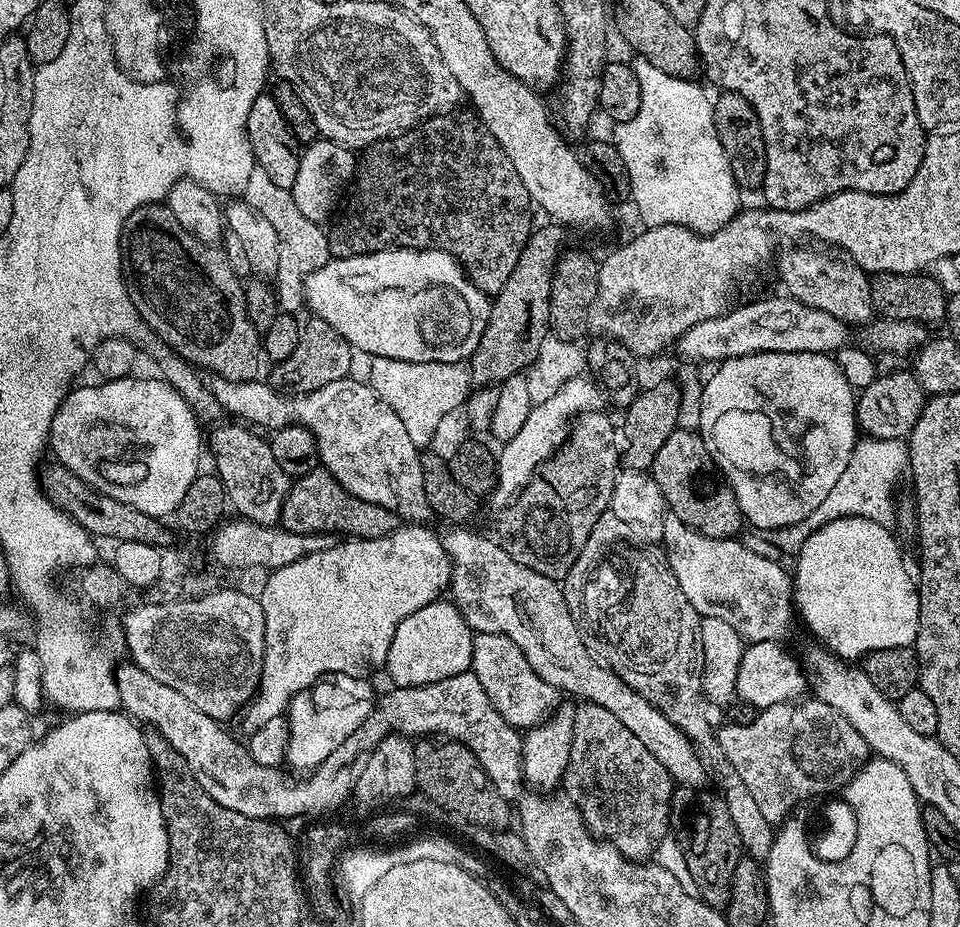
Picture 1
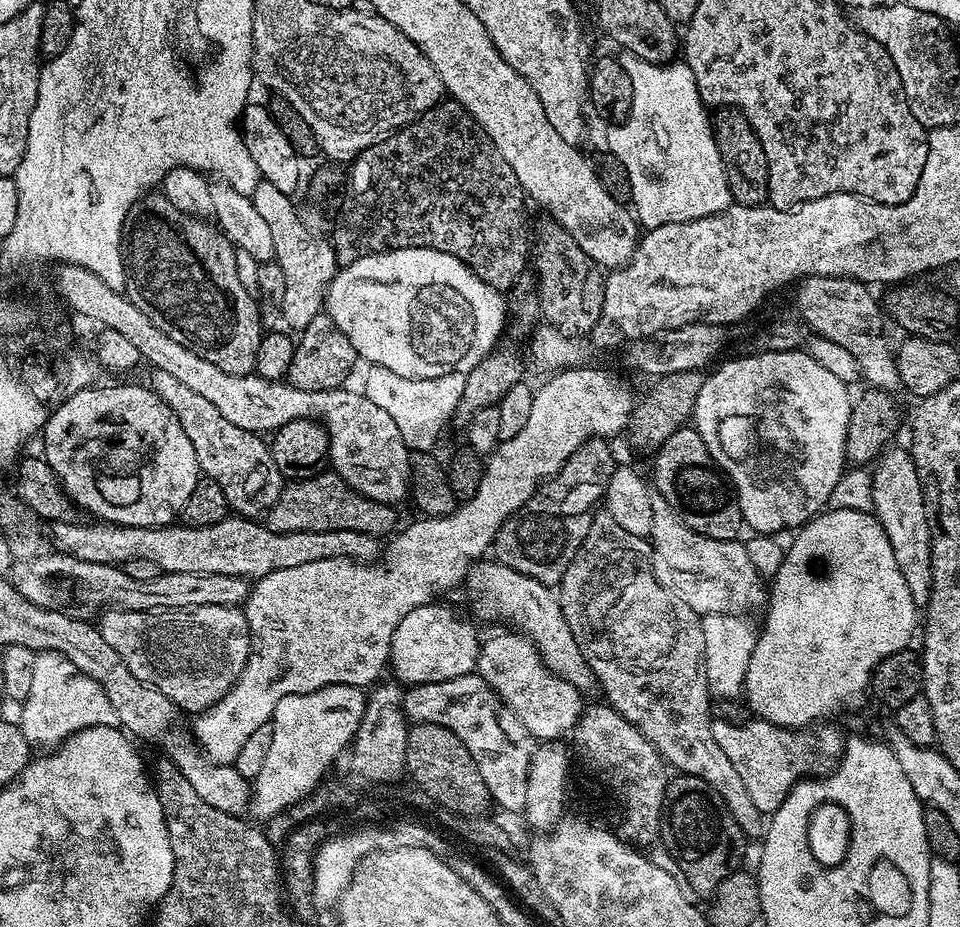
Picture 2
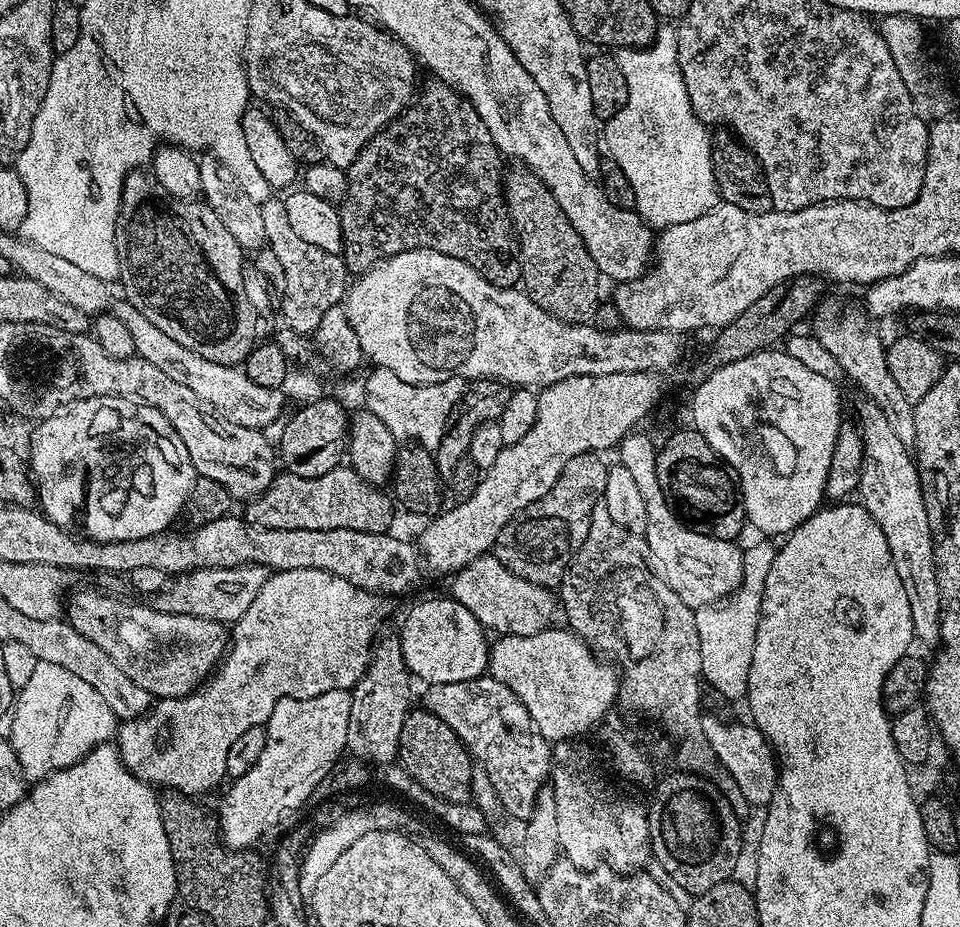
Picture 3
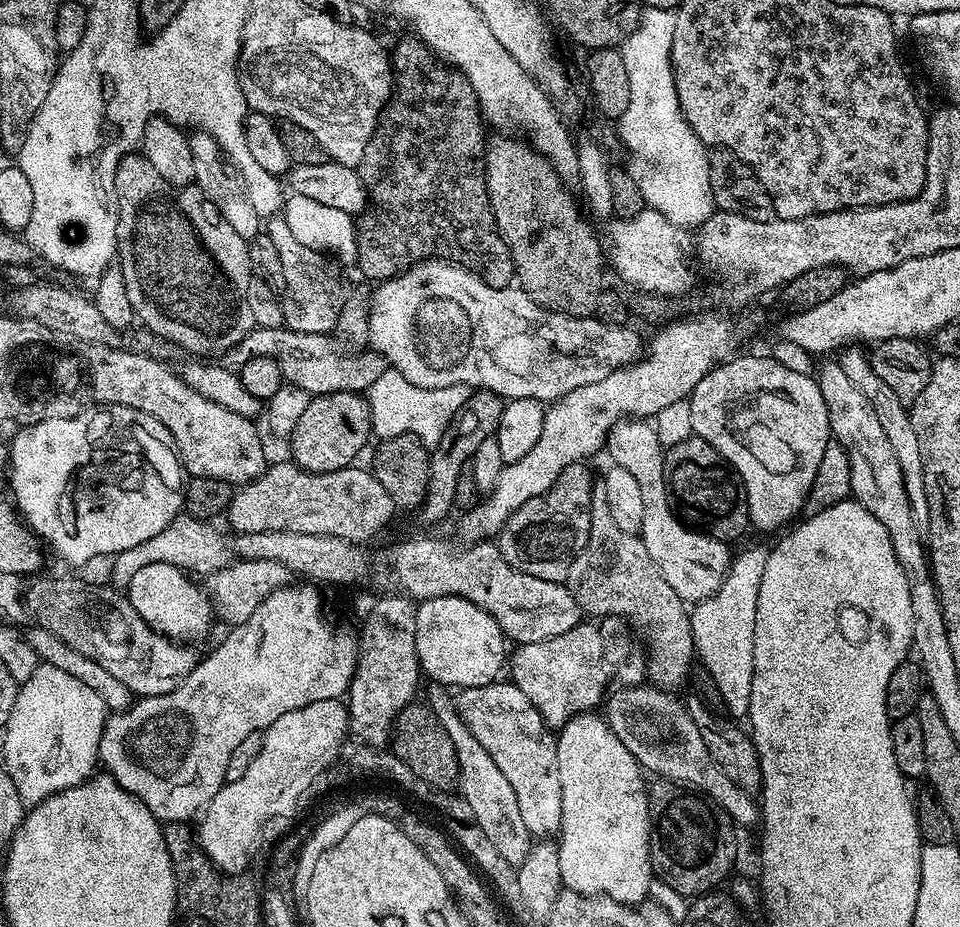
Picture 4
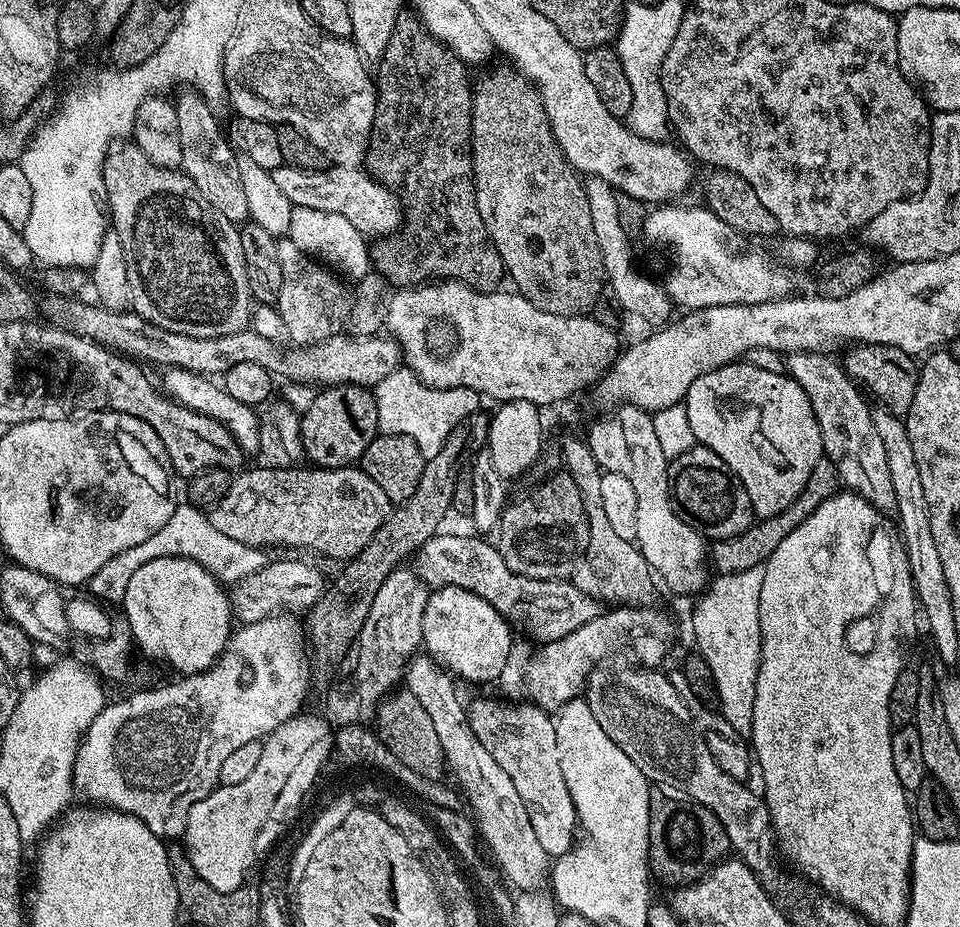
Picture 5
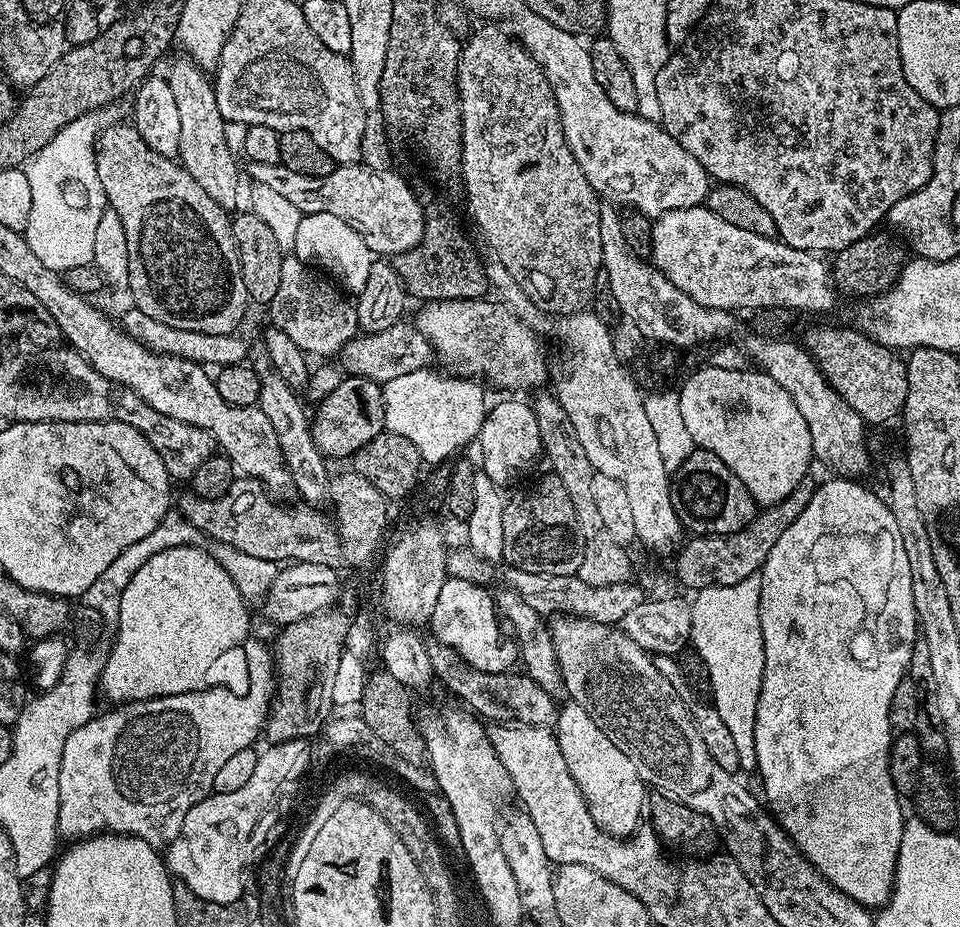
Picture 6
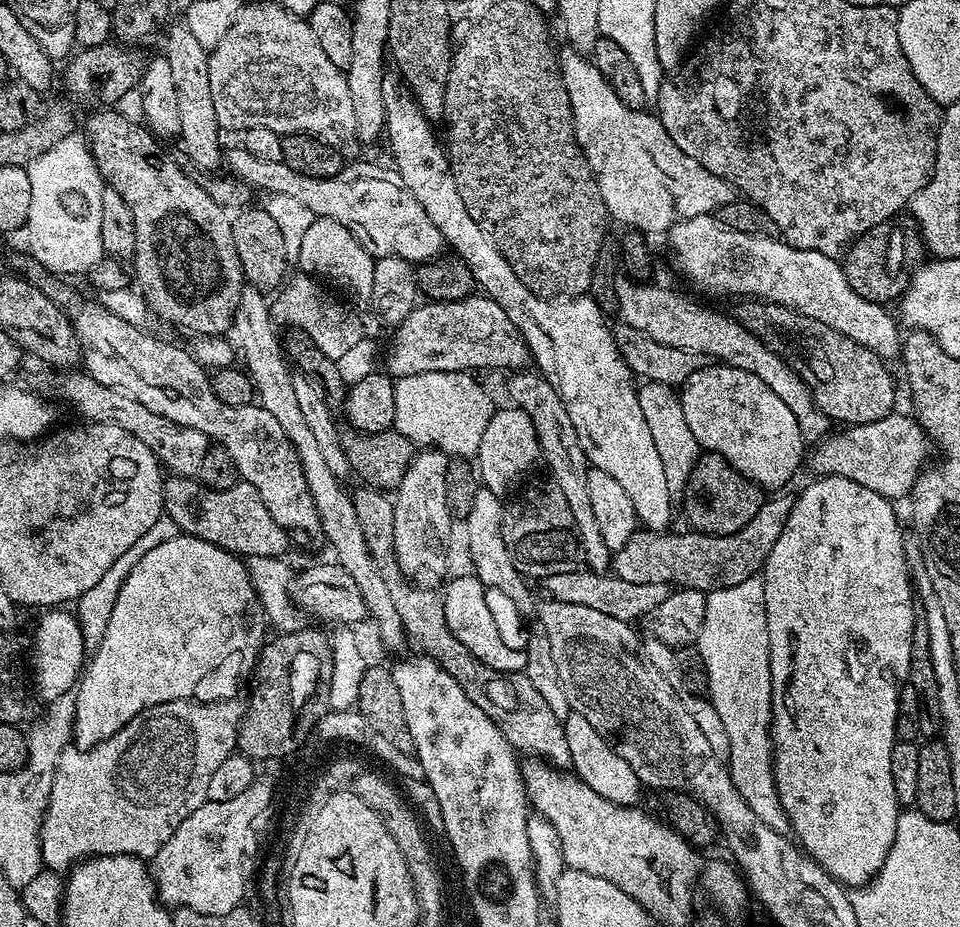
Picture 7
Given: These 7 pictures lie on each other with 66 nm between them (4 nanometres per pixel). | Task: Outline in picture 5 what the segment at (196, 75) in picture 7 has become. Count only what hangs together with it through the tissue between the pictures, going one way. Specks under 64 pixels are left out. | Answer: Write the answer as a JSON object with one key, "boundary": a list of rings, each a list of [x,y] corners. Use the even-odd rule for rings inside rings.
{"boundary":[[[184,90],[180,97],[175,97],[178,114],[178,135],[182,142],[182,162],[180,168],[202,190],[206,202],[222,214],[230,223],[237,226],[249,219],[246,190],[242,190],[240,181],[240,162],[237,149],[228,141],[220,120],[211,103],[195,90]]]}

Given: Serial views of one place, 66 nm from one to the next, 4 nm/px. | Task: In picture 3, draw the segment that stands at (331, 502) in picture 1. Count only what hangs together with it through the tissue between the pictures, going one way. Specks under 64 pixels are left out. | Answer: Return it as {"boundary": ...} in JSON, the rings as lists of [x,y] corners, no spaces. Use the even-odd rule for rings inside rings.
{"boundary":[[[341,466],[322,474],[322,478],[298,478],[298,474],[281,471],[264,493],[247,501],[245,508],[243,519],[270,530],[388,532],[394,500],[383,487],[363,480],[351,466]]]}

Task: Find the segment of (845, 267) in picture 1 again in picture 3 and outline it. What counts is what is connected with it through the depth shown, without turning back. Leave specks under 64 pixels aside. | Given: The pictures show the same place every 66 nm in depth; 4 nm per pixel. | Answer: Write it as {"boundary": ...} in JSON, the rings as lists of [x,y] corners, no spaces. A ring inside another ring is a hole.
{"boundary":[[[827,300],[817,304],[815,308],[815,336],[822,342],[822,346],[826,346],[826,350],[830,350],[830,354],[834,354],[834,358],[838,358],[838,364],[842,366],[845,377],[849,381],[852,379],[865,392],[863,395],[874,401],[878,410],[882,410],[882,414],[886,414],[890,430],[898,434],[898,438],[905,446],[915,445],[914,404],[906,398],[906,394],[902,394],[902,389],[898,387],[898,382],[894,382],[886,366],[886,340],[876,333],[867,311],[859,312],[856,308],[843,308],[842,305]]]}

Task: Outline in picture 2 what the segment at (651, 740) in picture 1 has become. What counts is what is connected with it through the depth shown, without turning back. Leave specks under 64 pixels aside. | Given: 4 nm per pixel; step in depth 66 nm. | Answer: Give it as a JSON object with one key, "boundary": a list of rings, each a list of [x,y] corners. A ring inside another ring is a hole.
{"boundary":[[[480,558],[468,569],[467,588],[468,600],[472,603],[471,615],[477,621],[509,620],[510,623],[517,624],[512,626],[532,641],[536,653],[540,655],[540,661],[554,675],[581,690],[587,690],[594,684],[592,667],[584,661],[578,642],[574,642],[574,634],[562,614],[557,593],[549,585],[501,564],[495,558]]]}

